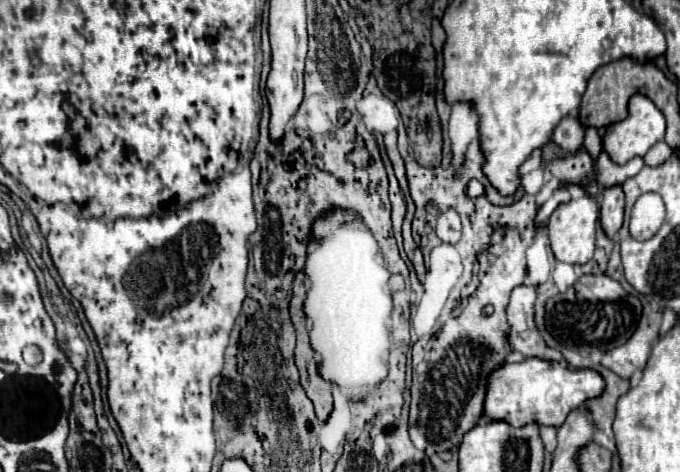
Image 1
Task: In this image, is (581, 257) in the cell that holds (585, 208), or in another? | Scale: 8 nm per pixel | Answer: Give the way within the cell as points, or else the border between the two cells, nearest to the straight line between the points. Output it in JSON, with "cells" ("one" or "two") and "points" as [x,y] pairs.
{"cells":"one","points":[[576,226],[582,256]]}

